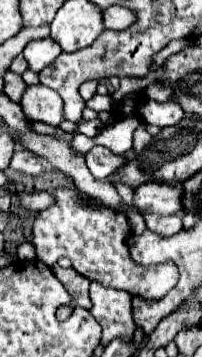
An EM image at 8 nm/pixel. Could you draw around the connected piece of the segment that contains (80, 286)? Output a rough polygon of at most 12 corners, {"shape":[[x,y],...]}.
{"shape":[[73,267],[51,269],[71,293],[73,305],[91,309],[89,283]]}

